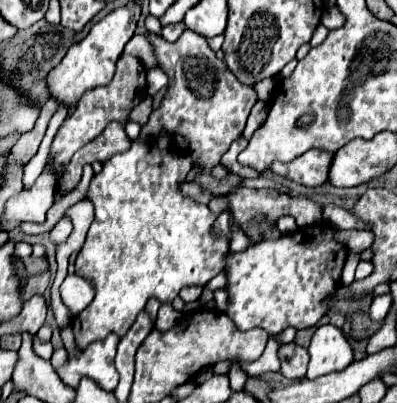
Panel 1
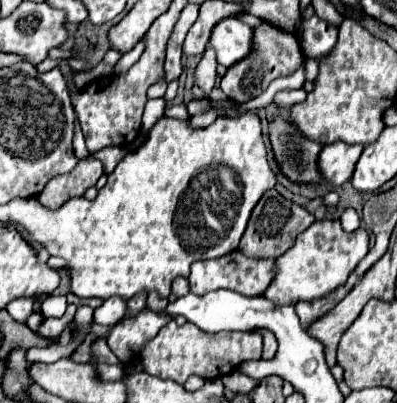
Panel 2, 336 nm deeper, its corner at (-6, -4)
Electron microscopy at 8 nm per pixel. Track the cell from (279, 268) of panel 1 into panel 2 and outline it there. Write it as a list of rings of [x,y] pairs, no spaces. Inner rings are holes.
[[[316,220],[308,230],[298,234],[296,244],[276,260],[276,276],[272,278],[264,296],[276,306],[312,302],[316,298],[328,296],[348,282],[358,262],[368,254],[368,240],[370,236],[364,228],[346,232],[340,220]]]

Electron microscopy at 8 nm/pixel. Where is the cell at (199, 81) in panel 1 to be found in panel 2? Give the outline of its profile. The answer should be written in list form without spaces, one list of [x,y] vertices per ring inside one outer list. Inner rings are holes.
[[[208,46],[202,60],[198,62],[196,70],[194,70],[194,82],[202,88],[202,92],[212,92],[214,84],[216,84],[216,54],[214,50]]]

